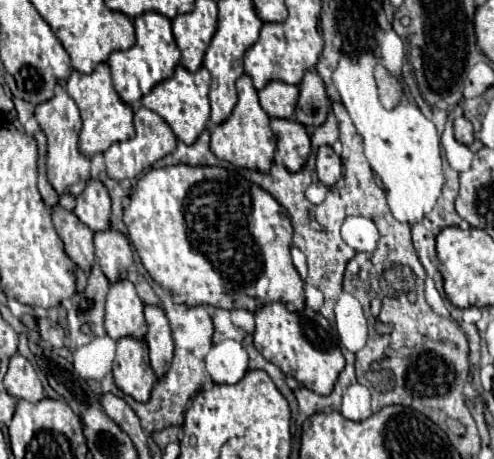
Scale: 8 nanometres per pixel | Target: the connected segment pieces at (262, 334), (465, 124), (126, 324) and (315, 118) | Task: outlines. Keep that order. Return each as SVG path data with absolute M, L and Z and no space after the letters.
M282 303L264 305L254 313L256 331L254 331L254 347L276 367L282 369L284 375L294 377L302 387L328 395L334 389L338 375L342 373L346 361L338 347L338 335L330 327L330 323L316 311L304 309L296 315L290 313Z
M456 117L456 121L454 121L454 137L462 145L472 145L474 129L472 129L472 123L466 117Z
M118 281L110 285L106 299L106 333L114 341L122 337L144 339L148 333L144 321L144 303L130 281Z
M306 73L300 83L300 99L296 105L296 121L306 127L318 127L326 121L328 95L318 73Z

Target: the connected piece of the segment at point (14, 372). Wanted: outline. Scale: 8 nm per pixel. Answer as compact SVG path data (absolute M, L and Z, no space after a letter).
M14 355L10 365L8 365L8 373L4 377L4 389L8 393L12 393L12 397L16 399L26 399L26 401L40 401L44 397L44 389L42 383L34 371L34 367L30 365L30 361L22 355Z

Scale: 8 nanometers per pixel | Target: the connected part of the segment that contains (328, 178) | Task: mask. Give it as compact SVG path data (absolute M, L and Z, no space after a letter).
M324 145L324 147L318 149L316 173L318 173L318 181L324 183L326 187L334 187L340 181L340 177L342 177L342 161L334 153L332 147Z

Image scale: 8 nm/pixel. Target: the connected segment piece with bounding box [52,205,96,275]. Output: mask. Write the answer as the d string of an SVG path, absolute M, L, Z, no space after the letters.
M60 205L52 209L52 223L60 239L64 241L66 255L76 263L76 267L80 267L88 275L96 261L92 243L94 233L84 223L80 223L80 219L74 213L62 209Z

